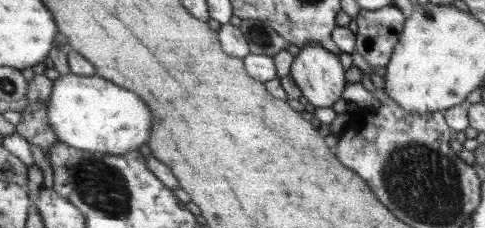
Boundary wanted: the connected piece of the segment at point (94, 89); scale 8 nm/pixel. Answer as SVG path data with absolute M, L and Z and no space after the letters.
M72 71L54 82L55 88L49 101L49 118L52 127L58 134L59 141L73 145L78 149L116 155L138 150L148 141L148 137L150 137L150 111L132 91L126 91L120 85L116 85L100 75L81 76Z

